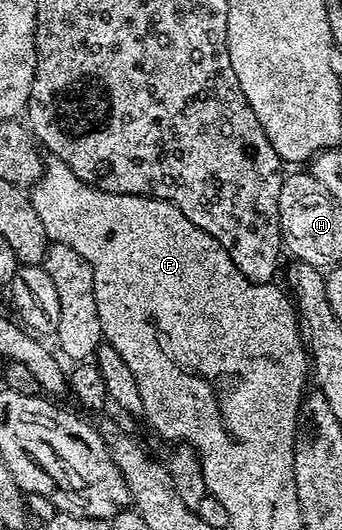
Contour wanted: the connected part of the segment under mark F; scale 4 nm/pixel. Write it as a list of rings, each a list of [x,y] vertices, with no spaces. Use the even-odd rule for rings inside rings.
[[[60,159],[47,160],[42,177],[30,188],[32,204],[46,225],[49,240],[70,245],[77,253],[82,253],[94,269],[94,301],[98,301],[98,321],[102,321],[104,339],[111,347],[118,349],[118,357],[126,361],[134,381],[138,381],[138,393],[142,393],[143,418],[164,439],[177,439],[176,443],[192,447],[200,456],[201,473],[205,479],[216,479],[216,487],[224,487],[224,500],[234,501],[234,497],[244,497],[256,509],[266,509],[276,503],[282,509],[282,489],[280,479],[288,479],[288,447],[298,446],[298,420],[300,400],[304,397],[306,384],[310,379],[310,352],[302,338],[302,327],[298,322],[296,308],[289,296],[276,288],[275,282],[251,283],[230,261],[230,253],[218,245],[210,233],[198,229],[182,209],[178,209],[165,199],[154,199],[151,195],[115,195],[100,191],[82,182],[79,177]]]

